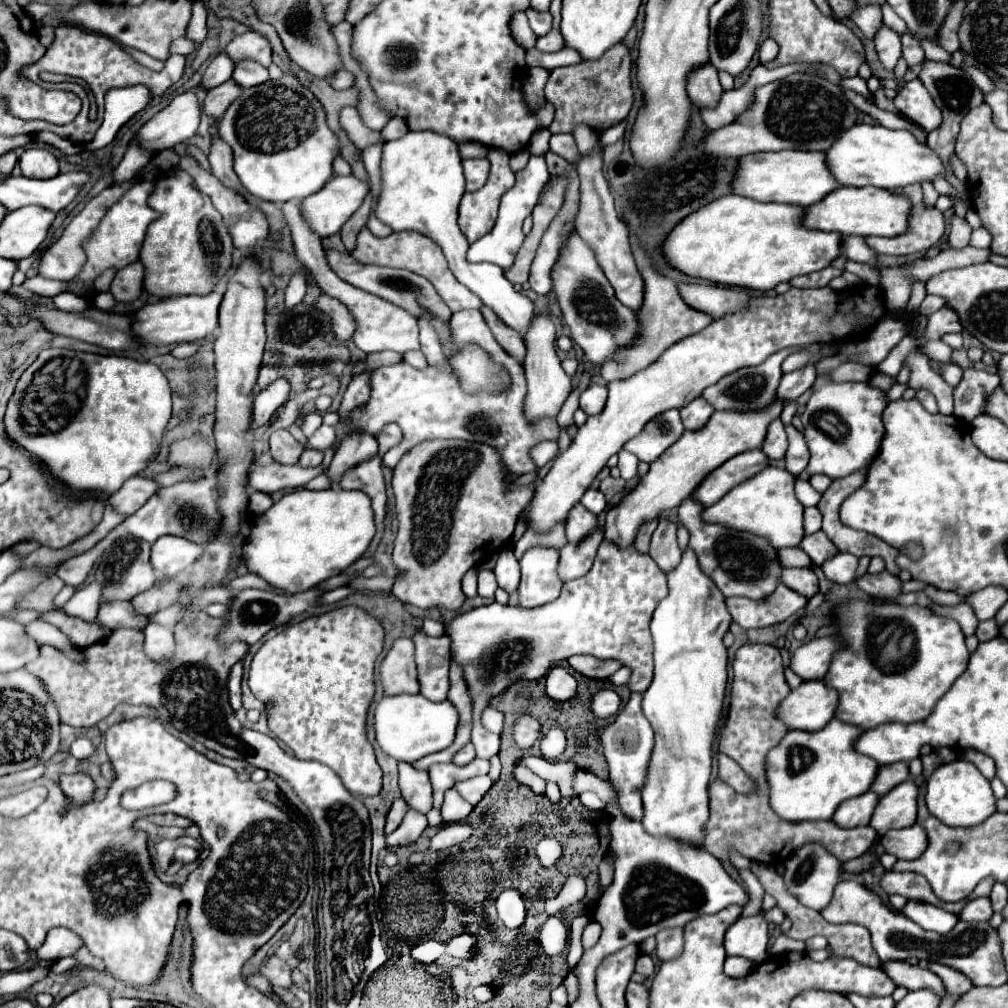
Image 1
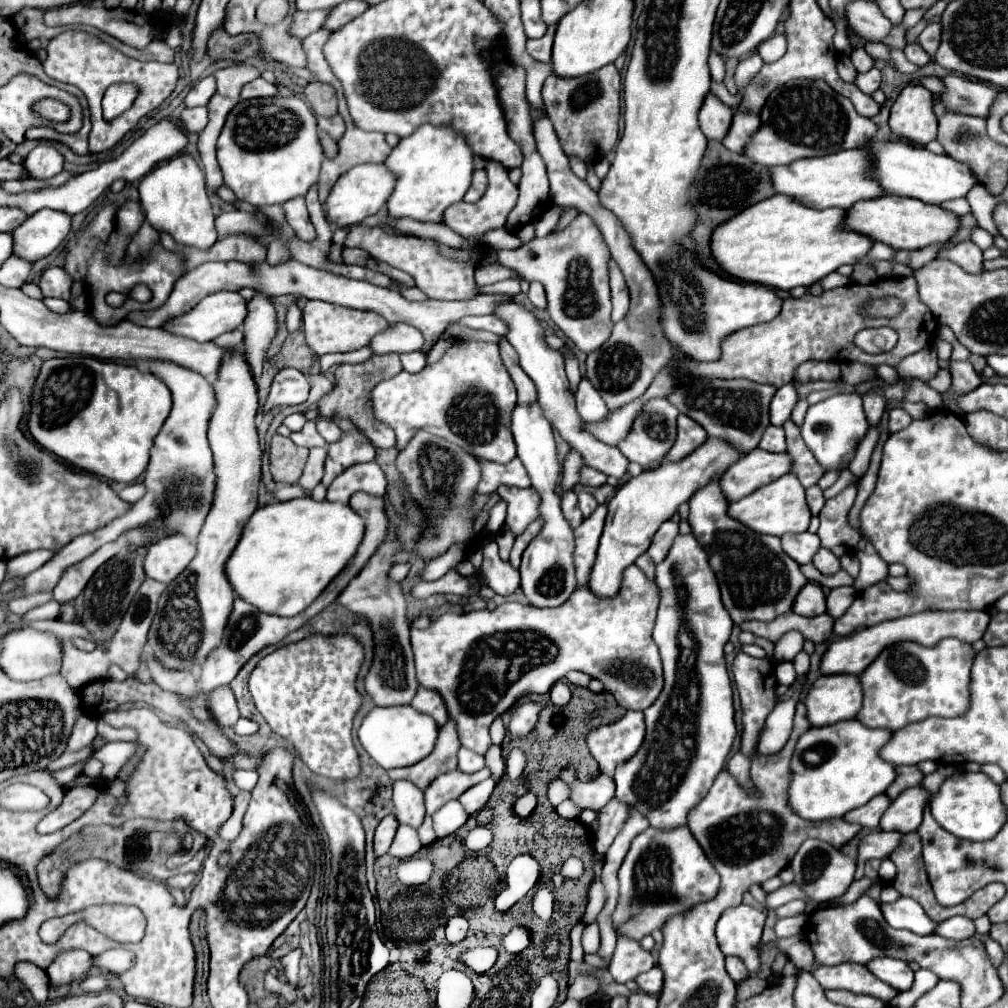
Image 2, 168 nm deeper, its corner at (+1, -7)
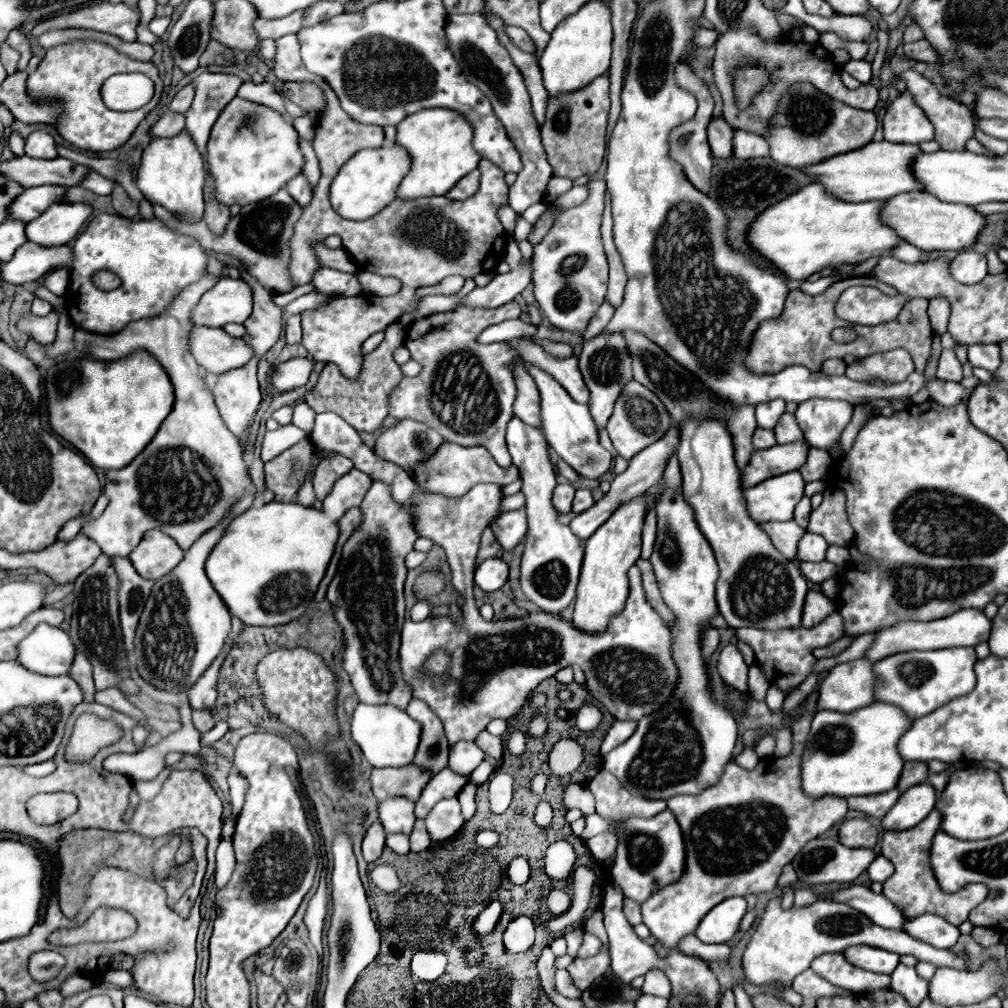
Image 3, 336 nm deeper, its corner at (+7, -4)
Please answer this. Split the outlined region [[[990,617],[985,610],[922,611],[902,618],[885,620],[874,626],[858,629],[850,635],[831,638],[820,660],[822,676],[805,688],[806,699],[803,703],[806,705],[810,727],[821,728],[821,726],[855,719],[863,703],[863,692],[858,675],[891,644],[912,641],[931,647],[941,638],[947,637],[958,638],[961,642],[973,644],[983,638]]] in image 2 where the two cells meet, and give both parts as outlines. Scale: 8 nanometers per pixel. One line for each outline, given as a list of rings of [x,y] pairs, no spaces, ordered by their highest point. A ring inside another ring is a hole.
[[[985,610],[922,611],[917,614],[885,620],[874,626],[858,629],[850,635],[828,640],[826,651],[820,660],[820,672],[823,676],[833,674],[860,675],[871,662],[891,644],[900,641],[912,641],[926,647],[934,646],[941,638],[954,637],[973,644],[983,638],[990,622],[990,614]]]
[[[822,675],[805,691],[803,703],[806,705],[810,727],[821,728],[855,719],[863,703],[858,675]]]

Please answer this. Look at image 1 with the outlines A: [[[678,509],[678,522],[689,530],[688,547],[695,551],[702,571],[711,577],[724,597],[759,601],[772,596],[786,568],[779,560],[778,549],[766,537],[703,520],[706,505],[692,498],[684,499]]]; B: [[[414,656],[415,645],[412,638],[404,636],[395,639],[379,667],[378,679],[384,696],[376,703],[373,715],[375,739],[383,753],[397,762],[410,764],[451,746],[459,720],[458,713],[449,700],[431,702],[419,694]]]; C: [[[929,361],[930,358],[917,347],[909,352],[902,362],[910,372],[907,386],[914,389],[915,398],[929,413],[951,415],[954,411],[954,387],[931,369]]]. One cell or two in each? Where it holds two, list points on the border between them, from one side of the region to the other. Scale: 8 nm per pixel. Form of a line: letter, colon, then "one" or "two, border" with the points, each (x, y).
A: one
B: two, border (418, 694), (401, 693), (384, 696)
C: two, border (916, 392), (919, 389), (929, 391), (935, 399), (938, 411)

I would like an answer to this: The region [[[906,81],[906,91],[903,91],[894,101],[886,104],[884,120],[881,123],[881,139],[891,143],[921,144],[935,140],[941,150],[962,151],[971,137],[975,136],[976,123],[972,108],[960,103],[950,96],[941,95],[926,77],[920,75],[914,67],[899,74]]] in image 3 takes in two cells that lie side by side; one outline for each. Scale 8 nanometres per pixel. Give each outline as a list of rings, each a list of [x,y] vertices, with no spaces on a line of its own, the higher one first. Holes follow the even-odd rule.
[[[912,66],[900,73],[899,78],[906,81],[906,89],[910,96],[914,98],[914,103],[922,109],[924,115],[932,123],[933,129],[935,129],[935,141],[940,144],[941,150],[965,150],[967,141],[975,136],[976,123],[972,116],[972,108],[954,100],[950,96],[941,95],[937,87],[926,77],[920,75]]]
[[[908,90],[894,101],[886,104],[884,120],[881,123],[881,139],[891,143],[921,144],[935,140],[935,129],[922,109],[914,103]]]

